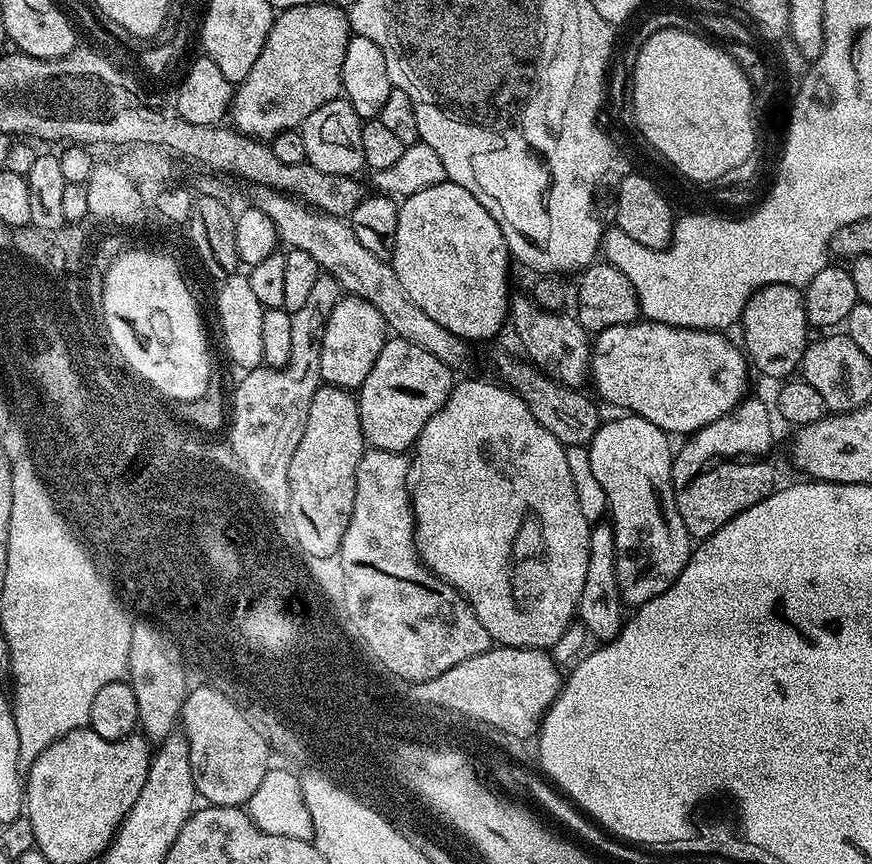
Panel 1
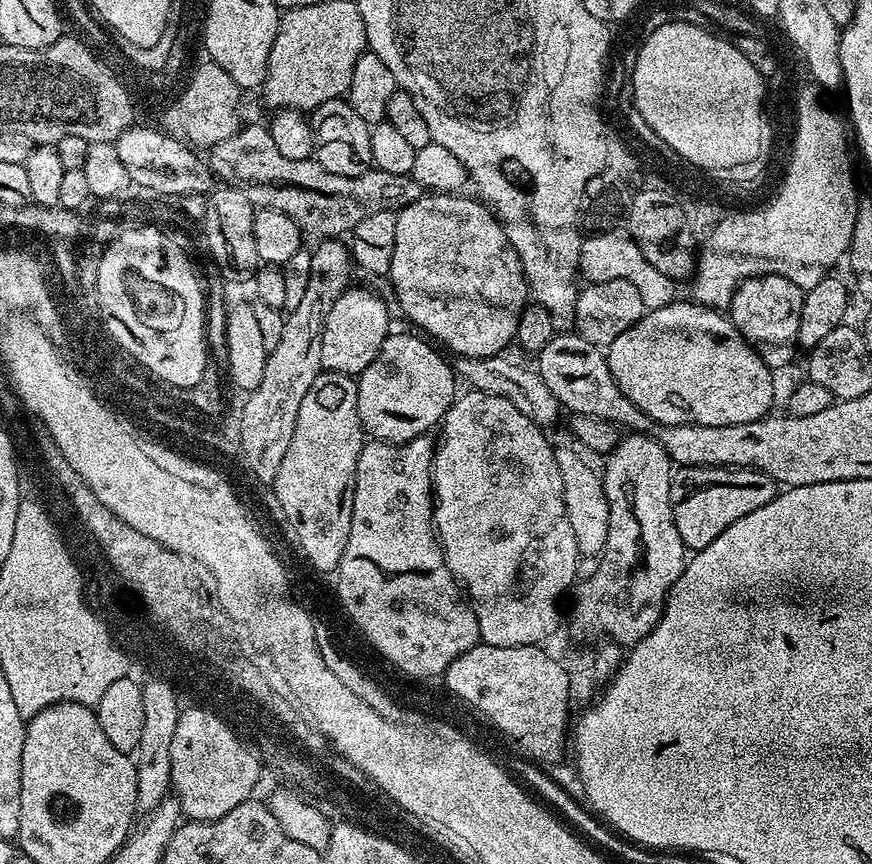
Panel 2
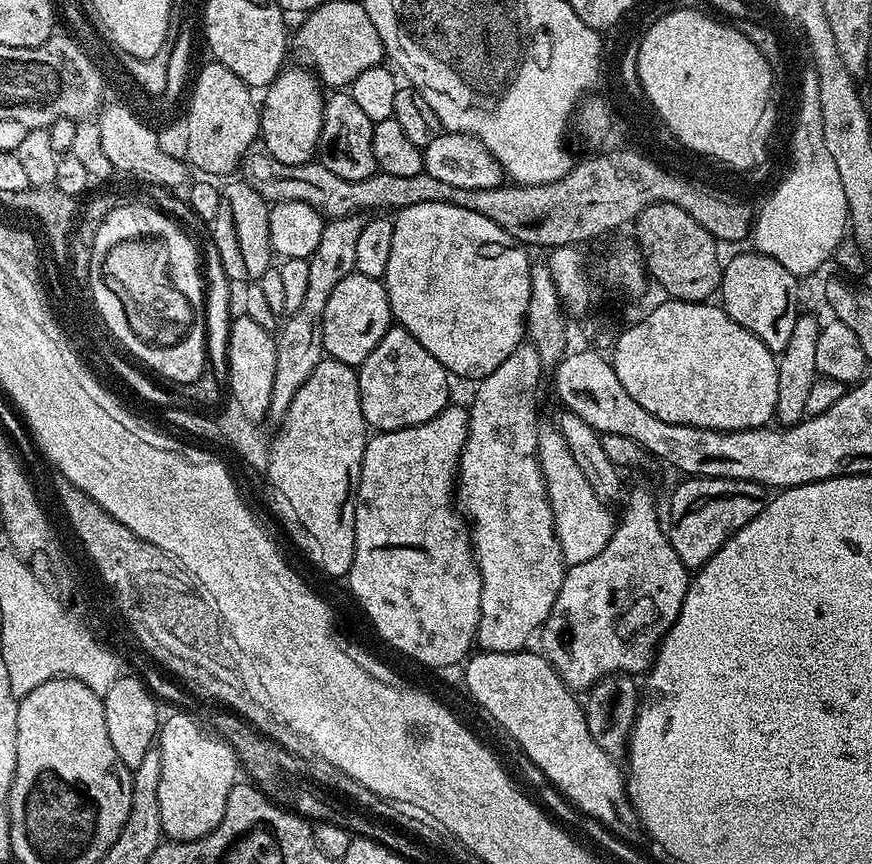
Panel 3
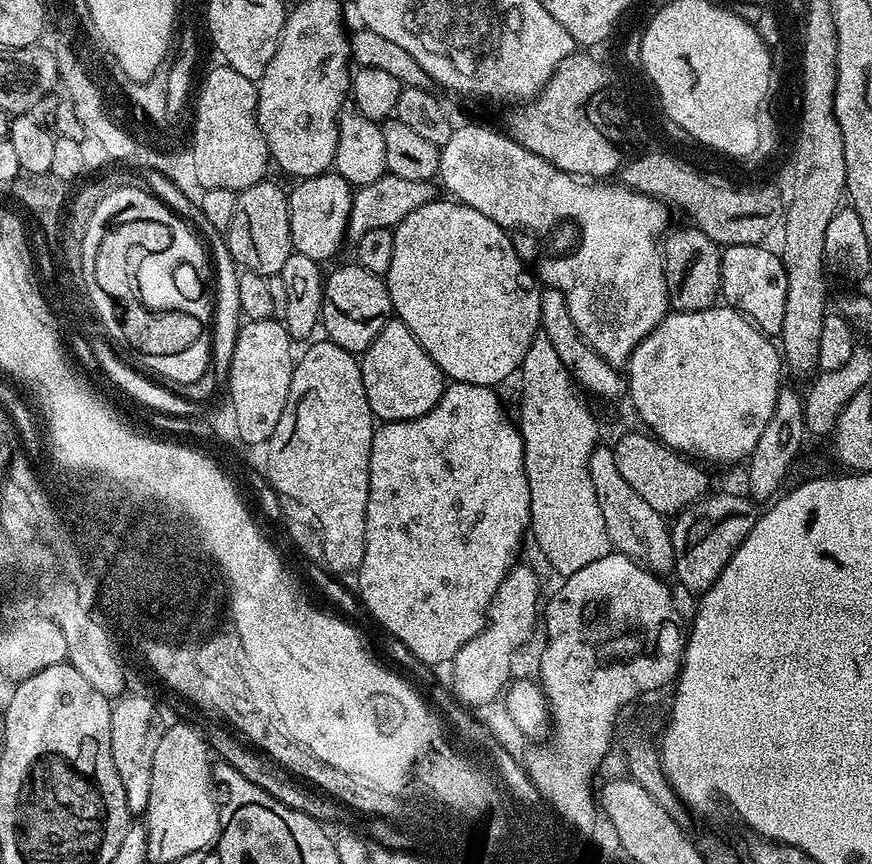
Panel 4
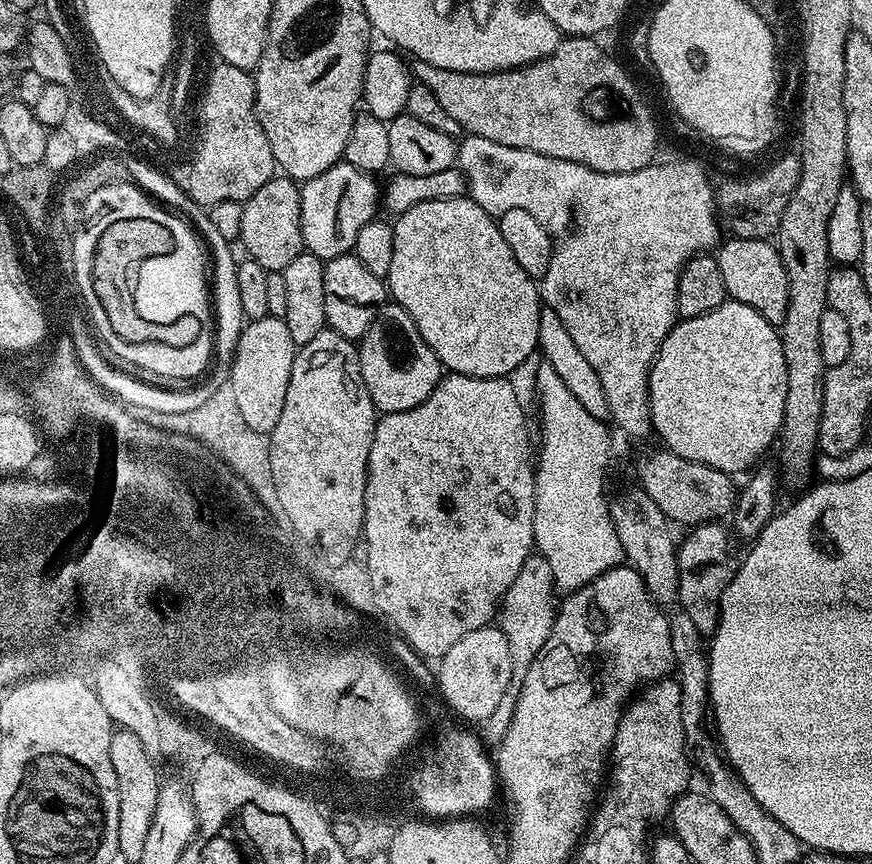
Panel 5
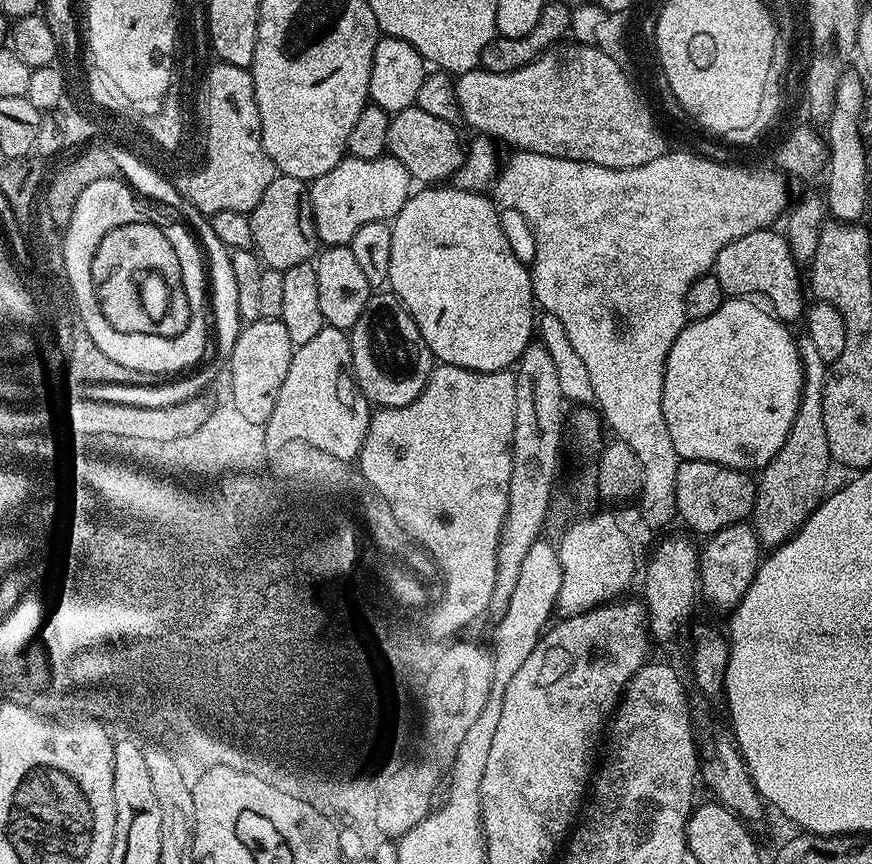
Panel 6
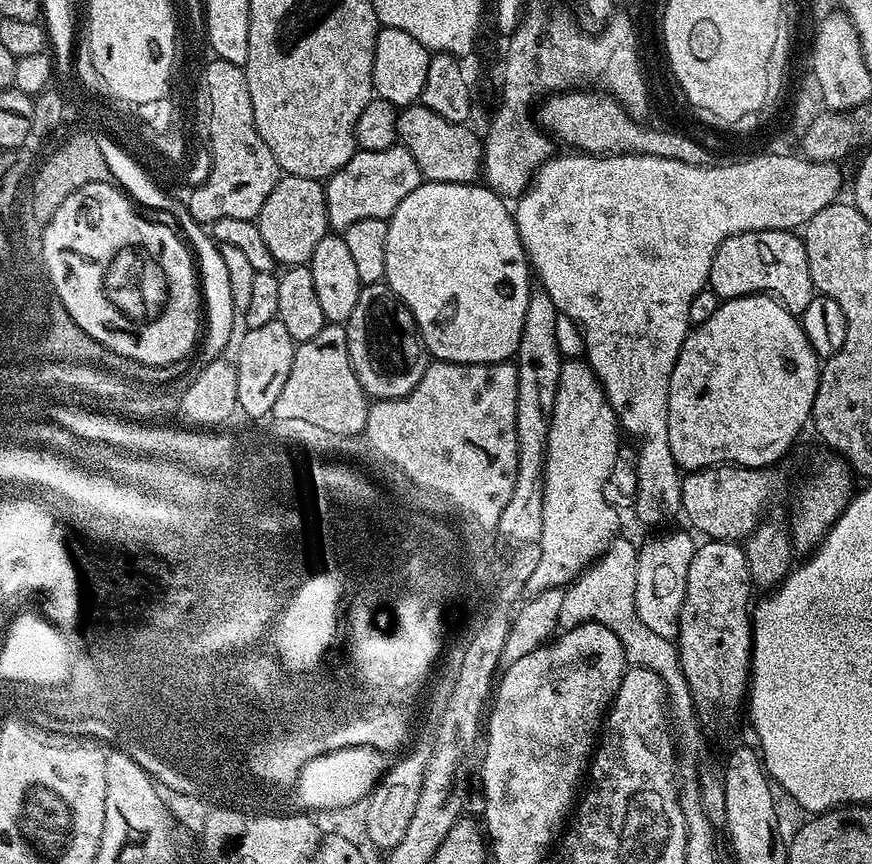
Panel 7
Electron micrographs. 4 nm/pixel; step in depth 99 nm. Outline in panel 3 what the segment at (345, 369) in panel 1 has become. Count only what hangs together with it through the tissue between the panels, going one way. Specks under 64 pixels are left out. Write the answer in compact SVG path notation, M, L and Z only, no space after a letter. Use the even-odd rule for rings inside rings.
M352 271L330 291L322 322L322 342L331 359L358 366L378 346L378 342L393 327L392 307L383 279L375 280L366 274Z

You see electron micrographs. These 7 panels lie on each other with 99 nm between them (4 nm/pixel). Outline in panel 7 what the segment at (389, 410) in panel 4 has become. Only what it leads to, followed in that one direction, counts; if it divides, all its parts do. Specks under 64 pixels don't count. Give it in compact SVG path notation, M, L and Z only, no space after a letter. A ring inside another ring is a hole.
M387 283L366 284L361 287L358 303L354 305L346 327L350 362L358 382L364 387L365 396L376 400L393 400L410 394L410 390L418 386L422 374L429 366L430 353L424 346L424 339L420 337L420 331L410 310L396 297L394 290L388 288Z

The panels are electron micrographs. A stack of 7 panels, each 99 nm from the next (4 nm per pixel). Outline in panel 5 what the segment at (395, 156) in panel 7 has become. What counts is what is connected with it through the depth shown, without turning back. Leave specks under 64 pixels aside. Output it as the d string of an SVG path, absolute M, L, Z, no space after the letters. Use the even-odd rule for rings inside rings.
M341 162L318 174L318 178L303 181L300 184L300 201L304 251L322 261L349 255L356 247L358 230L362 230L366 222L377 219L382 204L382 188L376 180L373 173Z

